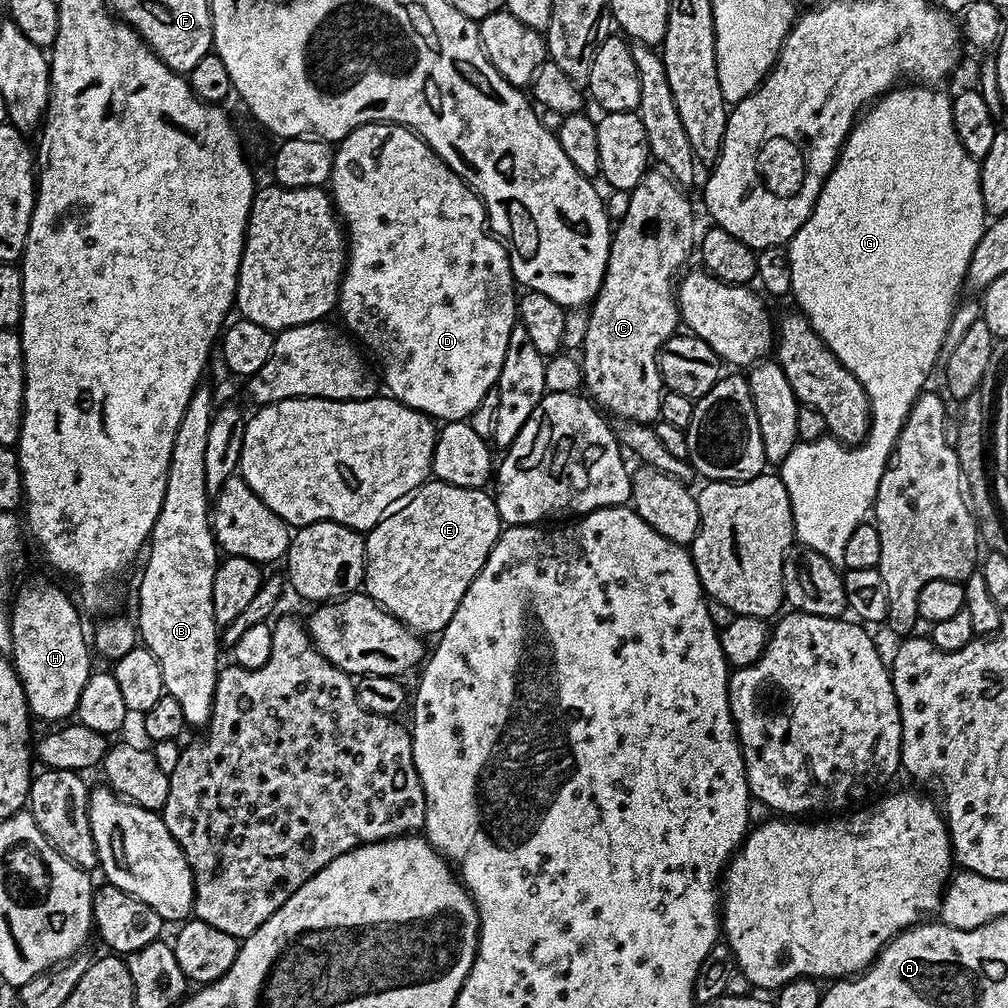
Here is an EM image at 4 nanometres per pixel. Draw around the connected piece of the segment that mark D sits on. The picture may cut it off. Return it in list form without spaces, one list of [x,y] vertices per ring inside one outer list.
[[[387,122],[364,124],[339,141],[334,151],[336,157],[332,163],[330,195],[336,214],[346,229],[348,242],[348,262],[344,266],[344,277],[340,280],[338,301],[338,313],[340,312],[345,324],[343,327],[357,341],[360,339],[359,343],[365,349],[368,347],[376,355],[377,362],[381,364],[378,372],[382,377],[383,387],[384,384],[388,387],[385,388],[387,395],[393,400],[401,400],[406,406],[431,416],[436,422],[467,421],[482,402],[482,398],[486,398],[486,394],[493,391],[499,382],[502,358],[506,358],[506,342],[510,342],[510,330],[518,323],[518,288],[508,261],[507,247],[490,231],[480,197],[411,128]]]

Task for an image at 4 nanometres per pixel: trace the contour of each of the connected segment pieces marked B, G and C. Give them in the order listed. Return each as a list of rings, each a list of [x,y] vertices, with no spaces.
[[[201,386],[196,389],[196,393],[190,398],[190,402],[186,406],[186,414],[182,414],[182,422],[178,422],[178,434],[174,434],[174,446],[170,454],[170,466],[166,474],[166,494],[162,498],[162,510],[158,514],[158,518],[152,527],[152,535],[150,543],[146,548],[146,556],[148,552],[148,561],[144,564],[144,573],[140,576],[140,613],[134,616],[135,623],[138,625],[138,636],[142,641],[143,647],[149,648],[154,654],[154,658],[158,662],[158,666],[162,670],[162,682],[164,683],[164,691],[169,696],[178,698],[179,704],[182,706],[182,714],[184,715],[185,725],[200,724],[207,725],[210,714],[212,713],[212,699],[214,698],[214,686],[216,685],[216,674],[218,671],[218,663],[216,664],[216,648],[218,649],[218,625],[214,618],[214,602],[212,595],[214,594],[214,574],[218,563],[218,545],[216,537],[212,535],[212,526],[210,523],[210,493],[206,486],[206,438],[210,435],[210,422],[214,411],[214,403],[212,404],[212,392],[207,386]]]
[[[897,86],[891,92],[885,92],[857,119],[850,130],[844,149],[836,159],[836,165],[832,167],[832,172],[818,194],[810,218],[806,218],[806,222],[786,245],[792,275],[791,295],[796,296],[797,302],[800,303],[799,311],[810,322],[813,330],[824,339],[825,346],[846,366],[846,370],[850,370],[850,374],[860,379],[872,407],[872,426],[868,430],[867,438],[860,444],[849,446],[831,438],[815,440],[809,444],[800,442],[790,450],[790,454],[778,468],[778,475],[784,481],[790,498],[795,539],[803,547],[818,550],[818,554],[822,554],[831,564],[837,566],[842,565],[842,550],[846,547],[854,526],[865,523],[867,516],[864,515],[867,512],[869,515],[873,511],[878,482],[882,482],[882,474],[892,457],[892,448],[896,445],[898,434],[910,414],[910,406],[918,399],[920,393],[925,391],[927,384],[924,383],[927,382],[936,359],[937,364],[941,359],[948,323],[958,304],[956,295],[959,294],[960,287],[965,287],[972,255],[986,227],[979,163],[973,156],[966,154],[962,142],[958,142],[958,134],[952,121],[952,96],[939,92],[940,90],[936,86]]]
[[[649,170],[649,172],[642,178],[642,182],[638,182],[638,186],[628,193],[626,214],[615,225],[612,233],[612,245],[608,251],[608,261],[606,262],[606,270],[604,271],[602,282],[600,283],[600,289],[598,290],[595,300],[592,301],[590,307],[587,309],[588,325],[586,326],[586,338],[584,339],[584,347],[582,349],[584,388],[597,409],[603,410],[609,417],[616,416],[615,419],[617,421],[633,420],[639,424],[652,426],[660,420],[660,407],[662,406],[660,350],[671,336],[677,335],[678,325],[681,323],[680,310],[676,307],[674,277],[685,267],[683,264],[687,262],[688,255],[690,255],[691,252],[693,255],[694,252],[694,236],[692,240],[692,204],[686,197],[684,197],[684,192],[685,189],[677,184],[671,176],[660,170]]]

